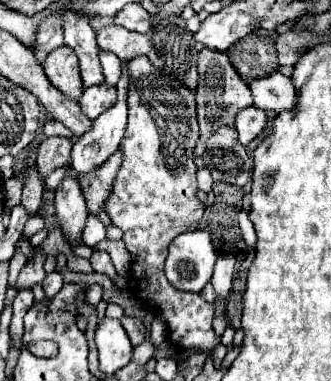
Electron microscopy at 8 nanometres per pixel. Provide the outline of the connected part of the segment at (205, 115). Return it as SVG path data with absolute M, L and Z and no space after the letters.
M202 49L198 53L198 91L196 91L196 109L198 109L198 123L200 123L200 139L194 149L195 157L202 156L206 151L208 137L222 129L222 127L234 127L234 117L240 109L252 107L252 93L246 81L236 73L232 63L228 61L226 53Z

